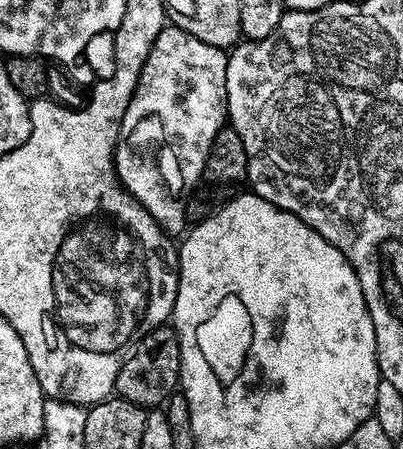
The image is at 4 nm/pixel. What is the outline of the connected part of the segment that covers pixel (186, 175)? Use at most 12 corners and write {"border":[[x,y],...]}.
{"border":[[166,25],[116,176],[169,237],[226,126],[225,48]]}

